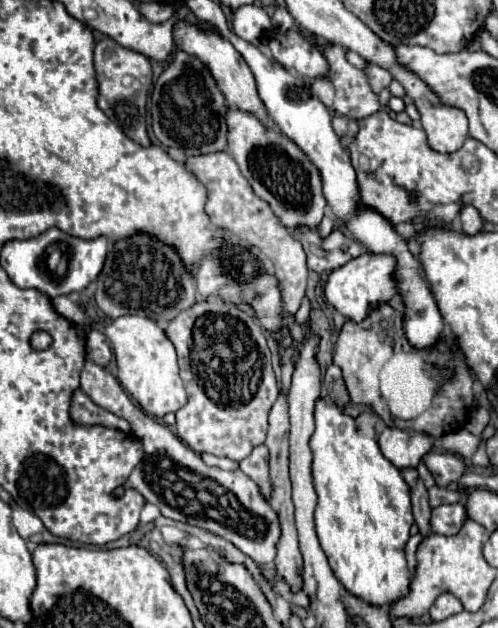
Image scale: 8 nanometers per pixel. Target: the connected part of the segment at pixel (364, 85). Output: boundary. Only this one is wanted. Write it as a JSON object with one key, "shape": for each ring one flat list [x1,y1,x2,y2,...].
{"shape":[[298,30,298,32,300,32,310,44,322,46,322,54,324,54,324,58,328,60,328,80,334,84,334,90,336,90,334,102,332,102,332,108,334,108,336,112,340,112,342,116,346,116,346,118,350,118,350,120,358,120,358,118,366,118,366,116,370,116,370,114,374,114,374,112,380,110,378,94,372,92,366,74,364,74,364,72,358,72,358,68,354,68,354,66,346,60,346,52,348,52,348,50,346,50,344,46,334,44,334,42,328,42,328,40,322,40,322,38,306,32,306,30]]}

